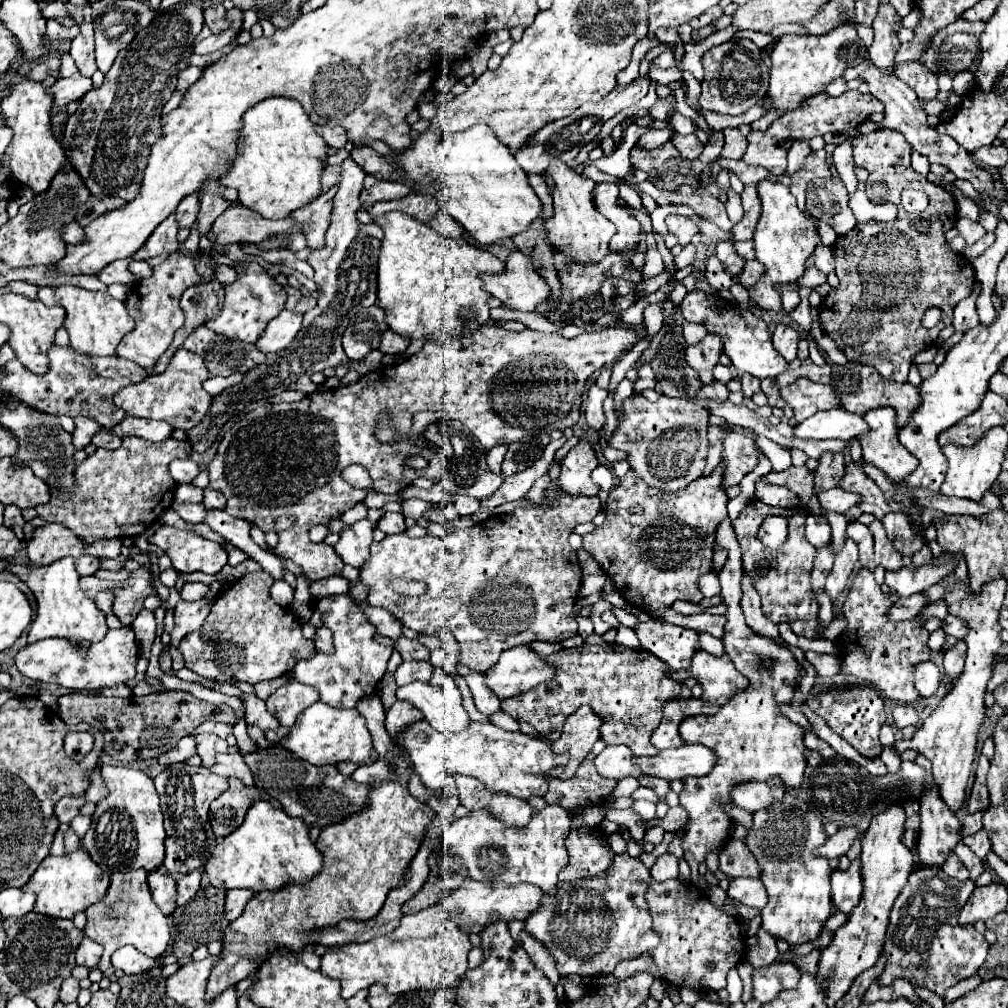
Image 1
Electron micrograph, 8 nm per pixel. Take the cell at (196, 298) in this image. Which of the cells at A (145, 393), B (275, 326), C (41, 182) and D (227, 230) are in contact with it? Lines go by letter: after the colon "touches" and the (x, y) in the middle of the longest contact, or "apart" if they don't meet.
A: touches (168, 364)
B: apart
C: apart
D: apart

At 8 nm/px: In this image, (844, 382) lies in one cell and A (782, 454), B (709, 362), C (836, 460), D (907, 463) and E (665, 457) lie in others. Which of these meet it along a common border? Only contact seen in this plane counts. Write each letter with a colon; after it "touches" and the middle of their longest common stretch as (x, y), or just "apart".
A: apart
B: apart
C: apart
D: touches (885, 406)
E: apart

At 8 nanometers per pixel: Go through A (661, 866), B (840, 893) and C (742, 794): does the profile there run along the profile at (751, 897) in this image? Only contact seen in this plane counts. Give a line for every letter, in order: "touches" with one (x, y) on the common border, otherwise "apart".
A: apart
B: apart
C: apart

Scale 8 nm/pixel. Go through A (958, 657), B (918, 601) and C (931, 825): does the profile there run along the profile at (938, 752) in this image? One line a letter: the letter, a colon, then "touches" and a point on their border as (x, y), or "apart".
A: touches (965, 659)
B: touches (926, 598)
C: touches (944, 801)

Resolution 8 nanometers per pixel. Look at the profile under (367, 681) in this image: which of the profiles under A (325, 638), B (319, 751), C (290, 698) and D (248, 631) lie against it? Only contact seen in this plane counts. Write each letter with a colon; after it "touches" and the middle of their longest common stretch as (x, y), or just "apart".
A: touches (332, 641)
B: touches (335, 706)
C: touches (309, 685)
D: touches (301, 658)

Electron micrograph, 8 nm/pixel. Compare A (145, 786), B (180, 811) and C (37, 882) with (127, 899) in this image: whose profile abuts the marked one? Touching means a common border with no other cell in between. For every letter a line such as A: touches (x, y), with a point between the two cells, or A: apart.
A: touches (130, 870)
B: apart
C: touches (104, 895)

